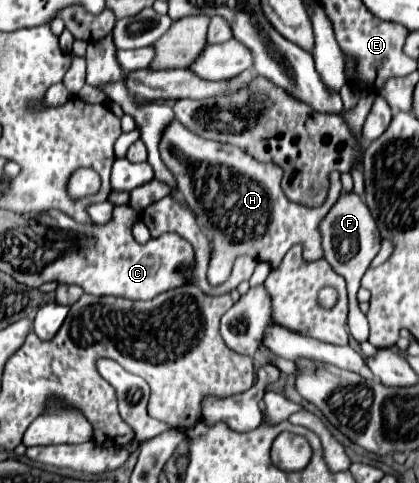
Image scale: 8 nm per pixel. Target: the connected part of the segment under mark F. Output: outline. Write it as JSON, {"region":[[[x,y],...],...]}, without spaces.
{"region":[[[354,192],[350,194],[342,194],[336,202],[336,206],[328,212],[328,216],[324,218],[324,222],[320,224],[320,232],[322,232],[322,246],[324,246],[324,258],[330,262],[330,266],[346,278],[348,284],[348,296],[350,296],[350,312],[348,312],[348,330],[350,334],[358,340],[364,342],[368,340],[368,320],[366,316],[360,312],[358,308],[358,300],[356,300],[356,292],[360,288],[360,278],[364,276],[364,272],[368,270],[370,262],[374,260],[374,256],[380,252],[380,230],[376,220],[372,218],[368,206],[362,202],[362,198]]]}

